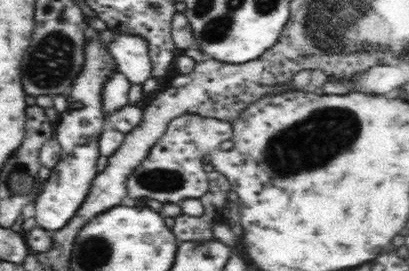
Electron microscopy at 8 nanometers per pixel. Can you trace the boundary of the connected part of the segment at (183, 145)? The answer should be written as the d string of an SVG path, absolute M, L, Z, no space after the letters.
M196 114L176 116L148 157L128 176L128 197L150 197L160 203L177 204L186 197L201 198L208 191L208 168L202 157L218 150L220 143L231 140L232 136L233 127L228 122Z

